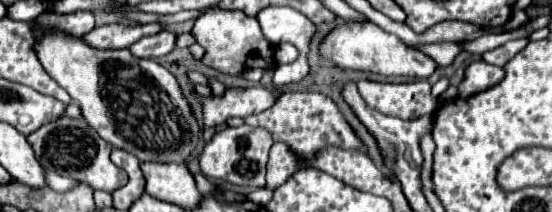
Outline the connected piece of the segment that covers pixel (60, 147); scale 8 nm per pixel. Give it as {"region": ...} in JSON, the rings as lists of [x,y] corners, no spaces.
{"region":[[[60,116],[58,120],[48,122],[46,126],[40,126],[36,132],[32,132],[28,136],[28,142],[34,148],[36,160],[42,164],[44,170],[52,170],[60,176],[86,182],[94,190],[104,192],[114,192],[118,186],[126,184],[128,174],[110,162],[112,146],[108,142],[102,142],[102,138],[98,138],[98,134],[94,134],[94,130],[90,130],[86,120],[82,118]]]}

